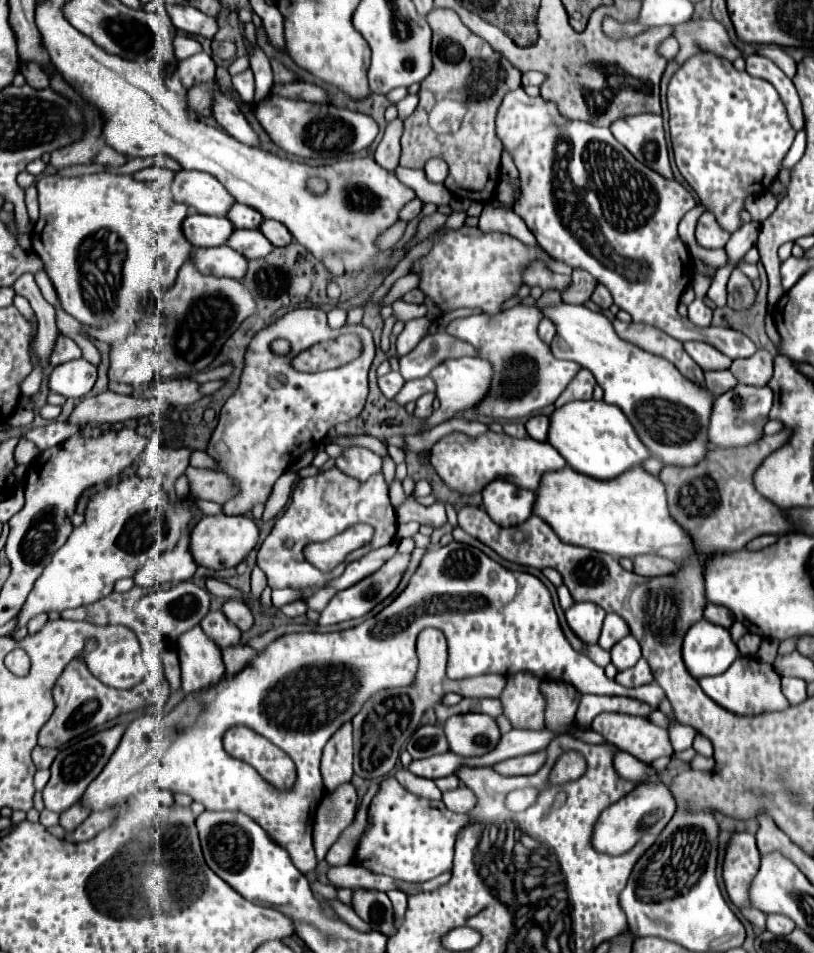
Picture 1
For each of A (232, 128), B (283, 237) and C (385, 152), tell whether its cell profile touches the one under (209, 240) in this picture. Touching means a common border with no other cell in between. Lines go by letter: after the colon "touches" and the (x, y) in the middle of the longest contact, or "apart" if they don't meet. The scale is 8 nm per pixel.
A: apart
B: apart
C: apart

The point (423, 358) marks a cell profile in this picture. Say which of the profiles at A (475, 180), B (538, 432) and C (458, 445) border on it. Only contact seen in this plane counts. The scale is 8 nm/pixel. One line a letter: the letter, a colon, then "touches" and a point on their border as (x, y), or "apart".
A: apart
B: apart
C: apart

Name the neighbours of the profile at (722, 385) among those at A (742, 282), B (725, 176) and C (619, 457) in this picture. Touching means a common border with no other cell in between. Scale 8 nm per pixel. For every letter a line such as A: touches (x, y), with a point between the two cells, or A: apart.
A: apart
B: apart
C: apart

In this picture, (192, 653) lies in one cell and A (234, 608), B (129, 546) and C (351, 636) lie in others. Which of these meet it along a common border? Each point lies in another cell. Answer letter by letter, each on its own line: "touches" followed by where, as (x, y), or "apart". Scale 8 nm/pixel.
A: apart
B: apart
C: touches (206, 688)

